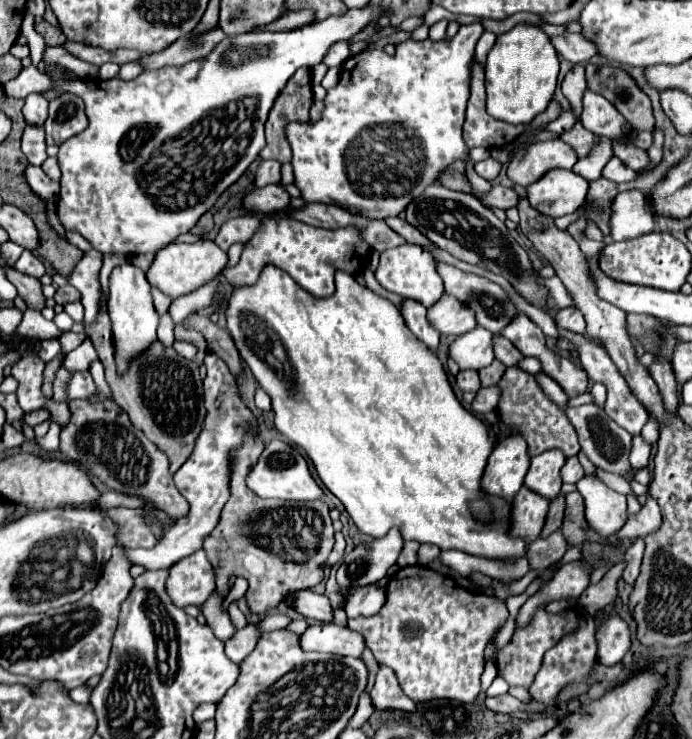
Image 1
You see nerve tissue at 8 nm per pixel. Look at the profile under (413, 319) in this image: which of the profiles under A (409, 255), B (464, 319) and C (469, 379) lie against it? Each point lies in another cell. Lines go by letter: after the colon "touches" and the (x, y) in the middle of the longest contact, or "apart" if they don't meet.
A: touches (416, 301)
B: touches (432, 324)
C: apart

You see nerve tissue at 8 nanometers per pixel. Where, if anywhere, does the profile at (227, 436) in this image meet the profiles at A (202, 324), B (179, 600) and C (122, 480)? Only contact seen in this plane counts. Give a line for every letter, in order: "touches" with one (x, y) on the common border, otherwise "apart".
A: touches (223, 360)
B: touches (185, 557)
C: touches (183, 496)

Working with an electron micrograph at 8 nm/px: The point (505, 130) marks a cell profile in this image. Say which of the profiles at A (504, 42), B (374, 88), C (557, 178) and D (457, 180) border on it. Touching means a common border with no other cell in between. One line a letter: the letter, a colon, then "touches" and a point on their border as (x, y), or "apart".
A: touches (490, 114)
B: touches (466, 106)
C: apart
D: apart

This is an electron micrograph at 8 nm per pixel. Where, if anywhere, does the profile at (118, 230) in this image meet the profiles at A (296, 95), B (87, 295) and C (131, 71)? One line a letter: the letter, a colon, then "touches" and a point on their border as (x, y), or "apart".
A: touches (273, 105)
B: touches (98, 251)
C: touches (130, 79)

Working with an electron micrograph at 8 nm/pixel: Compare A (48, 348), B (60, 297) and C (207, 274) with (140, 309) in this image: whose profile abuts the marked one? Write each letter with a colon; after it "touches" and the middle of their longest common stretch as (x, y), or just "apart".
A: apart
B: apart
C: touches (147, 280)

